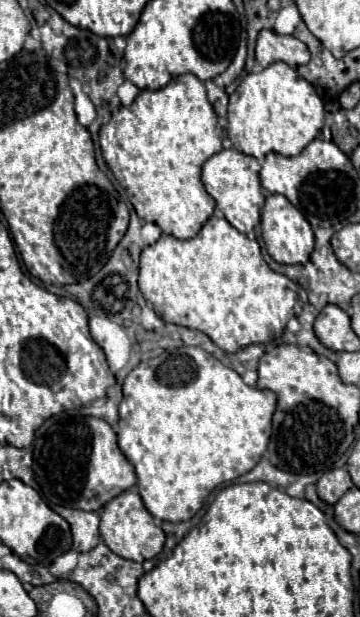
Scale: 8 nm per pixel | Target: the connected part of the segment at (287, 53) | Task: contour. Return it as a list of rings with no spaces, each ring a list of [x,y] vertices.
[[[263,29],[257,37],[255,59],[261,67],[267,67],[275,61],[283,61],[289,67],[297,69],[309,63],[309,49],[293,35],[279,35],[275,31]]]

